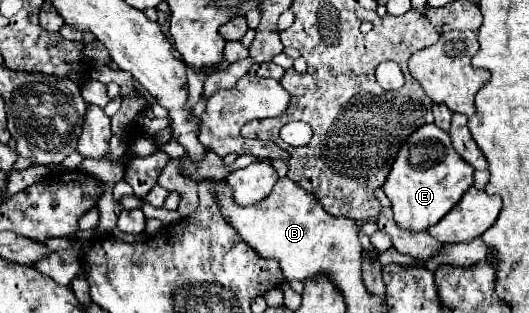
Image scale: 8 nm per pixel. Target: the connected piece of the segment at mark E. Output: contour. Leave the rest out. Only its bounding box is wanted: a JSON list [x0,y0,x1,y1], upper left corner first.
[382,123,474,231]

